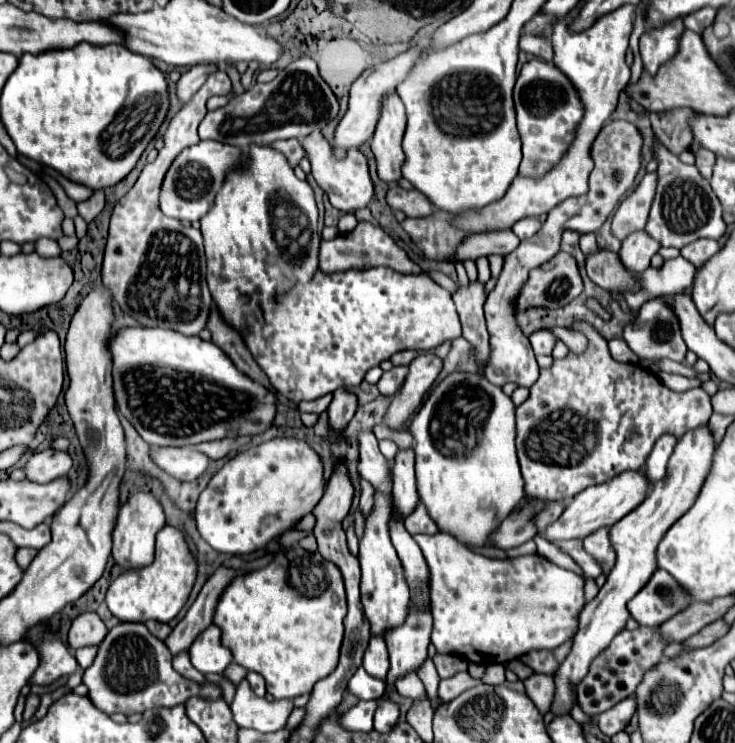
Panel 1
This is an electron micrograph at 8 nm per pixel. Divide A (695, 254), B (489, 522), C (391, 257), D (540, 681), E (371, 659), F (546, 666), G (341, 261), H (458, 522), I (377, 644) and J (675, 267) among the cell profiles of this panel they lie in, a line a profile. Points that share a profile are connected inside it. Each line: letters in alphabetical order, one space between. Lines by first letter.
A
B H
C G
D
E I
F
J

